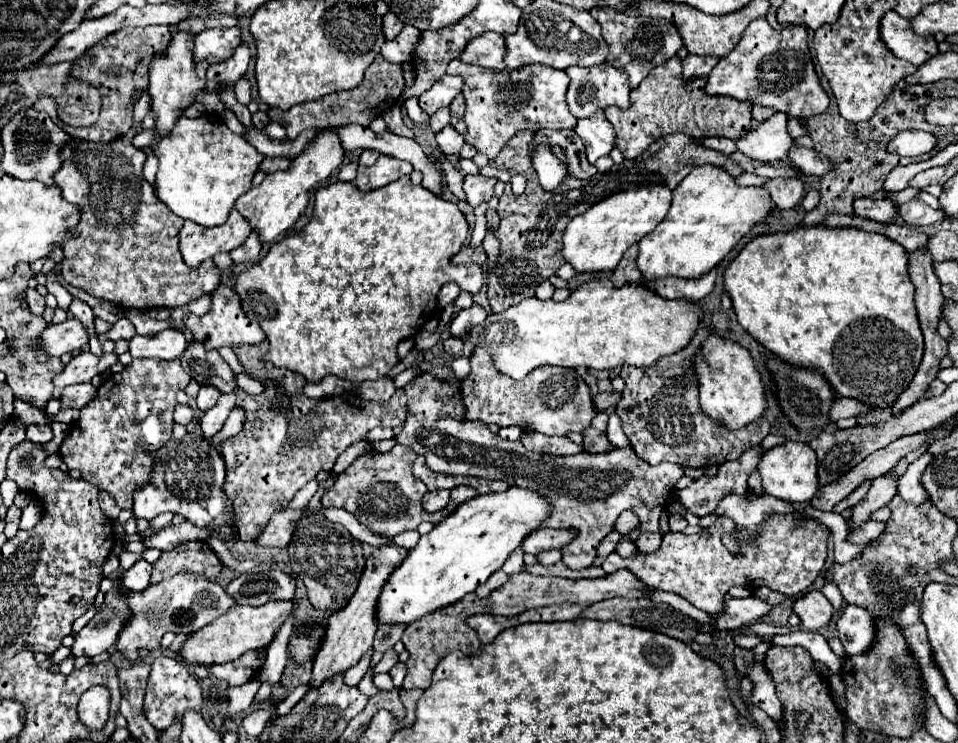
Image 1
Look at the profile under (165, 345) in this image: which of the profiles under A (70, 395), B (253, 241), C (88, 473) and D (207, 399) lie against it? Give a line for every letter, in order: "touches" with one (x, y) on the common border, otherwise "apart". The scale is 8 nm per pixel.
A: apart
B: apart
C: touches (156, 358)
D: apart

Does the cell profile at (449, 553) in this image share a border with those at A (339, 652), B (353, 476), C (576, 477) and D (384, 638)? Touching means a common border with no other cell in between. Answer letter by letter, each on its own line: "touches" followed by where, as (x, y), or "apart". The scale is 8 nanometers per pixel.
A: touches (385, 584)
B: touches (454, 509)
C: touches (540, 494)
D: touches (394, 622)

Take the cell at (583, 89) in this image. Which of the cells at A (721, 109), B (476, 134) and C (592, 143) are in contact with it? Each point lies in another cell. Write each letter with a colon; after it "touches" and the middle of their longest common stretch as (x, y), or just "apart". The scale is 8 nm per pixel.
A: touches (619, 106)
B: touches (565, 96)
C: touches (591, 114)

